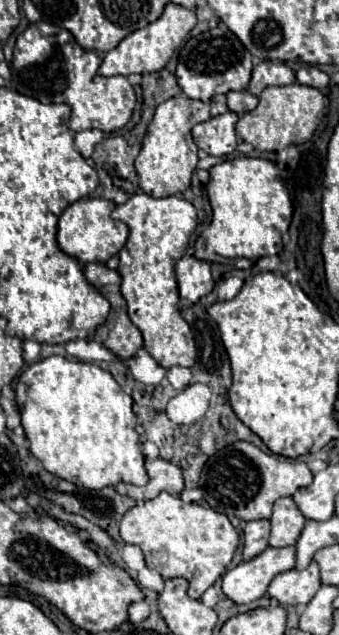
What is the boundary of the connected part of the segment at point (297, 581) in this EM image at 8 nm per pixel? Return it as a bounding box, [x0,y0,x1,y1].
[268,561,320,605]

